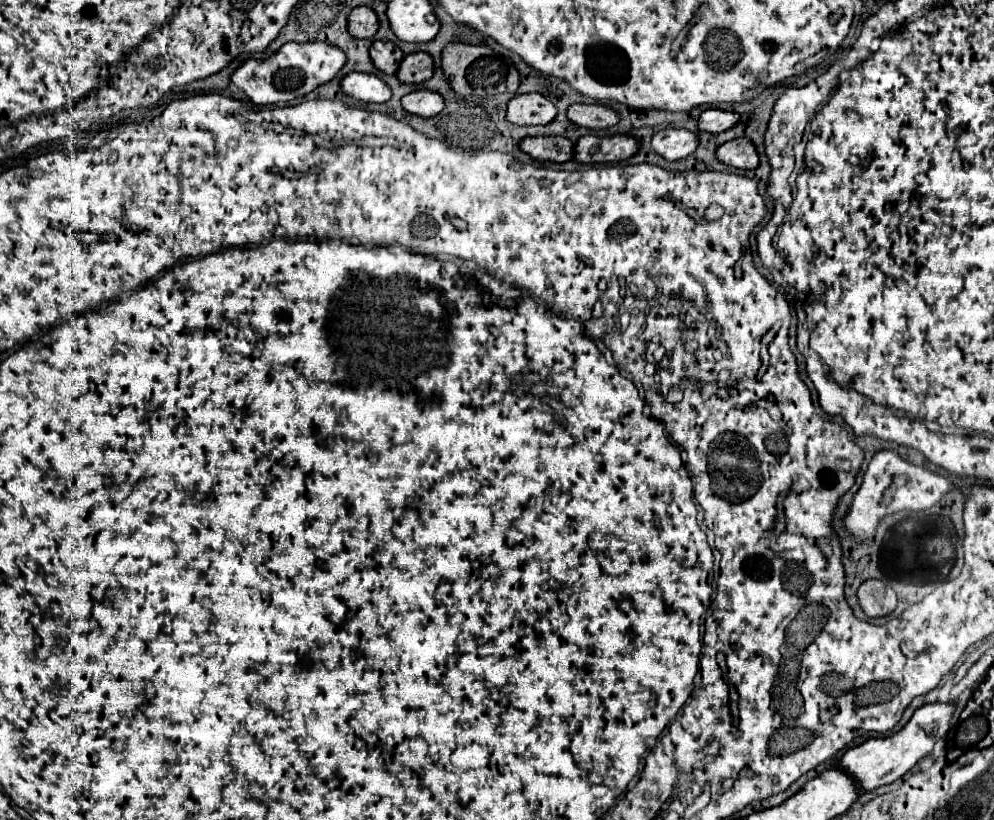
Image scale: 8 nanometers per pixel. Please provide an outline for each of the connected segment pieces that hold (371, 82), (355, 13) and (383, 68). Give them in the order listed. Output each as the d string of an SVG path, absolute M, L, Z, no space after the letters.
M350 72L342 78L342 92L364 104L384 104L390 100L390 88L374 74Z
M358 6L348 14L348 32L356 38L374 38L378 30L378 18L372 8Z
M374 40L370 46L370 58L380 72L394 74L402 60L402 50L396 48L394 42L376 42Z

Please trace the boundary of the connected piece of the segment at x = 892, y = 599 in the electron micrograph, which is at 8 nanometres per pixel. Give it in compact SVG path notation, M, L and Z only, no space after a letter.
M866 580L858 588L858 602L866 616L886 616L896 608L896 592L880 580Z

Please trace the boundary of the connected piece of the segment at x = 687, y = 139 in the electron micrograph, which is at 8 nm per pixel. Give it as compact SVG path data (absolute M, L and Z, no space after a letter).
M666 128L666 130L660 130L652 136L650 146L654 148L656 154L660 154L662 158L674 162L674 160L682 160L682 158L690 156L696 150L698 140L688 130Z

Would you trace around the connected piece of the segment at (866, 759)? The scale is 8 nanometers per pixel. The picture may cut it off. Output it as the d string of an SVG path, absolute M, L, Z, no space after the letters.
M932 702L932 704L924 704L920 706L910 722L894 732L892 736L882 736L882 738L870 738L866 740L864 744L860 746L854 746L850 748L838 762L838 766L842 770L846 770L848 774L852 774L858 784L862 786L864 792L868 790L874 790L878 786L884 786L884 784L892 784L894 780L902 778L920 758L924 758L926 754L932 752L934 744L946 736L946 732L950 730L950 722L952 722L952 716L956 714L956 704L954 702Z

